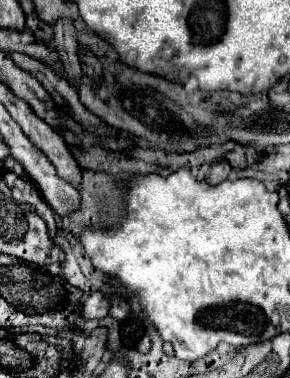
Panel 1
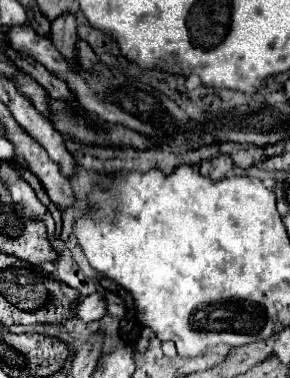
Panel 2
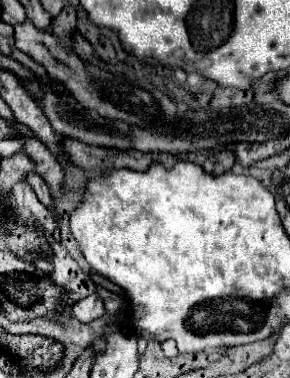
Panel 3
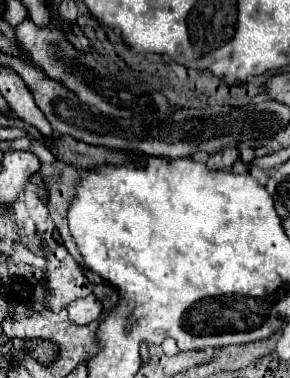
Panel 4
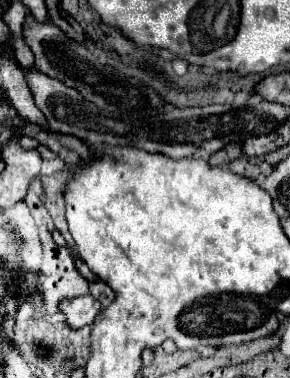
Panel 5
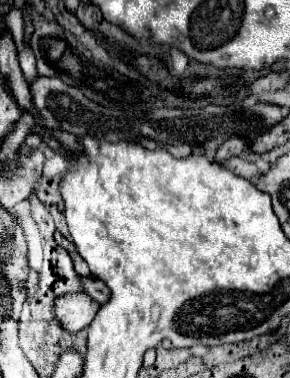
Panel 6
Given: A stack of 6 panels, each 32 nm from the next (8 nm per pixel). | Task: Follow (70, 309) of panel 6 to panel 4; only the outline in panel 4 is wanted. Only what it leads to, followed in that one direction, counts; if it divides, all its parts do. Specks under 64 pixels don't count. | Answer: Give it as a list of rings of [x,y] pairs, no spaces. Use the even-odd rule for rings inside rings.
[[[90,294],[90,296],[74,300],[72,304],[66,306],[66,310],[68,310],[68,318],[72,324],[84,326],[84,324],[90,324],[100,318],[102,304],[100,304],[100,300],[96,300],[96,296]]]

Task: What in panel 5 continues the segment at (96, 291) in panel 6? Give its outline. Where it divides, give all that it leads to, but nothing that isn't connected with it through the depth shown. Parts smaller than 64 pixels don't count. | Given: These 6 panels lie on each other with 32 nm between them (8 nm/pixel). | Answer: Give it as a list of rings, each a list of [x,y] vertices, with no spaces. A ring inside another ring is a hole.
[[[88,282],[88,286],[90,286],[90,294],[102,304],[102,306],[108,306],[110,302],[112,302],[112,290],[108,288],[108,284],[104,284],[104,282]]]

